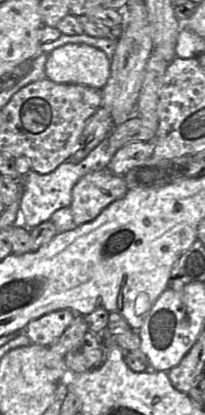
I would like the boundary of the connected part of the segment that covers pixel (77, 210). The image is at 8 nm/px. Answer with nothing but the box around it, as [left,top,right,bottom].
[70,168,127,226]

